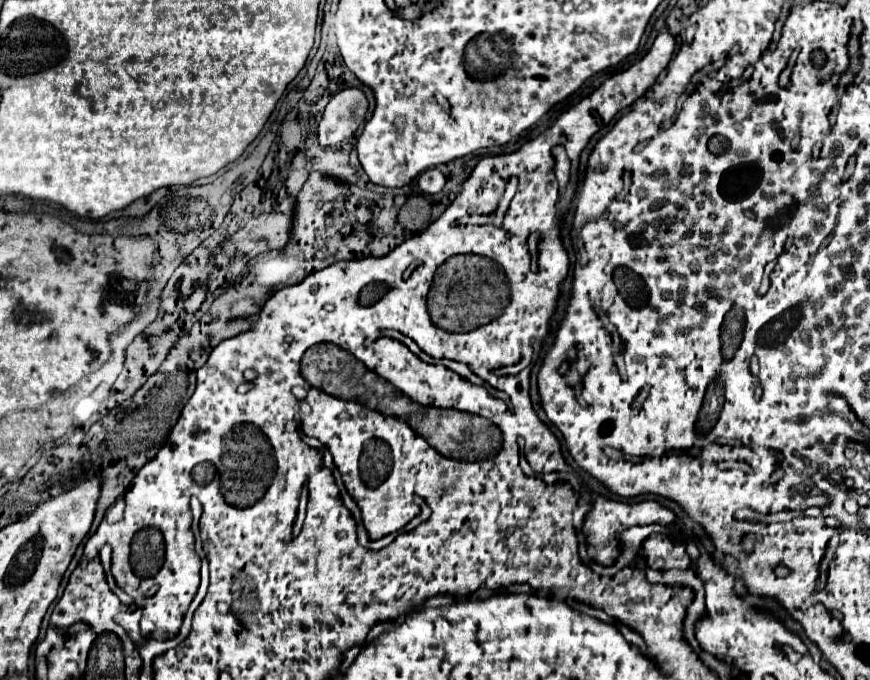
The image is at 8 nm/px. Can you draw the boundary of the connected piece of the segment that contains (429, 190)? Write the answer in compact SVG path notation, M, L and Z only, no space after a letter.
M431 168L431 170L425 170L419 174L417 184L425 194L437 194L445 186L445 176L439 168Z

